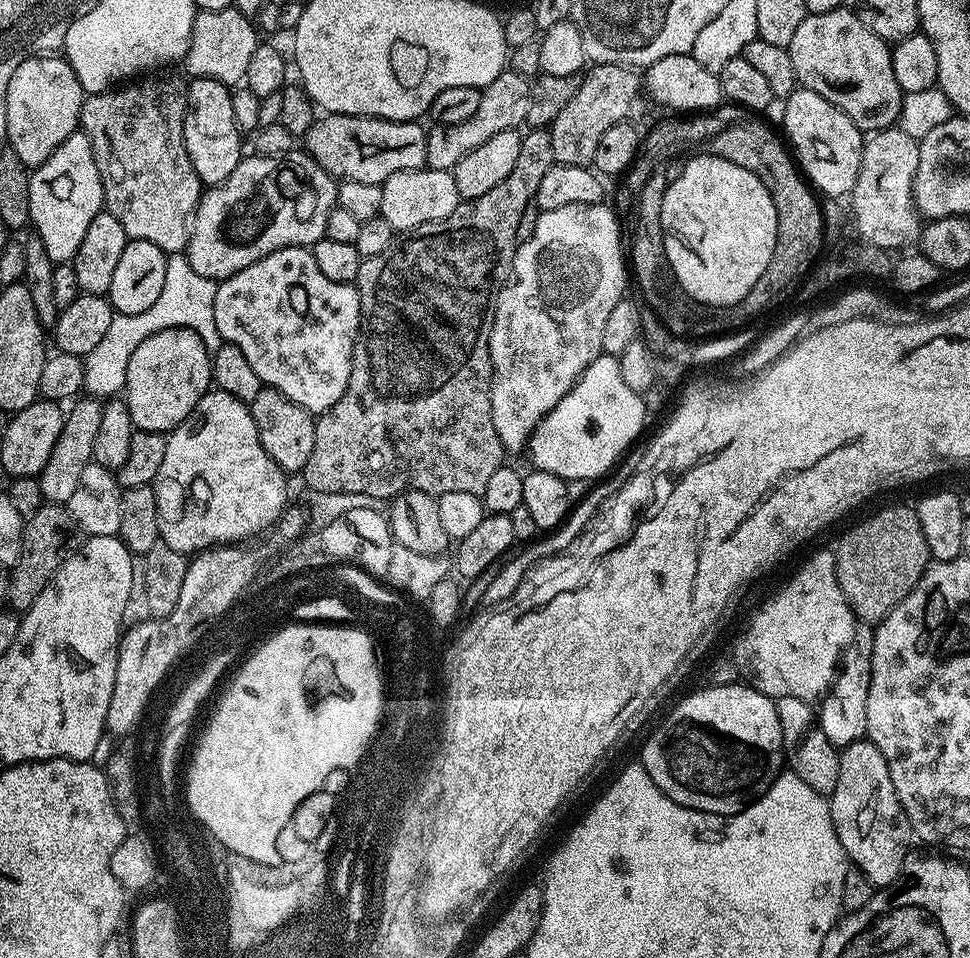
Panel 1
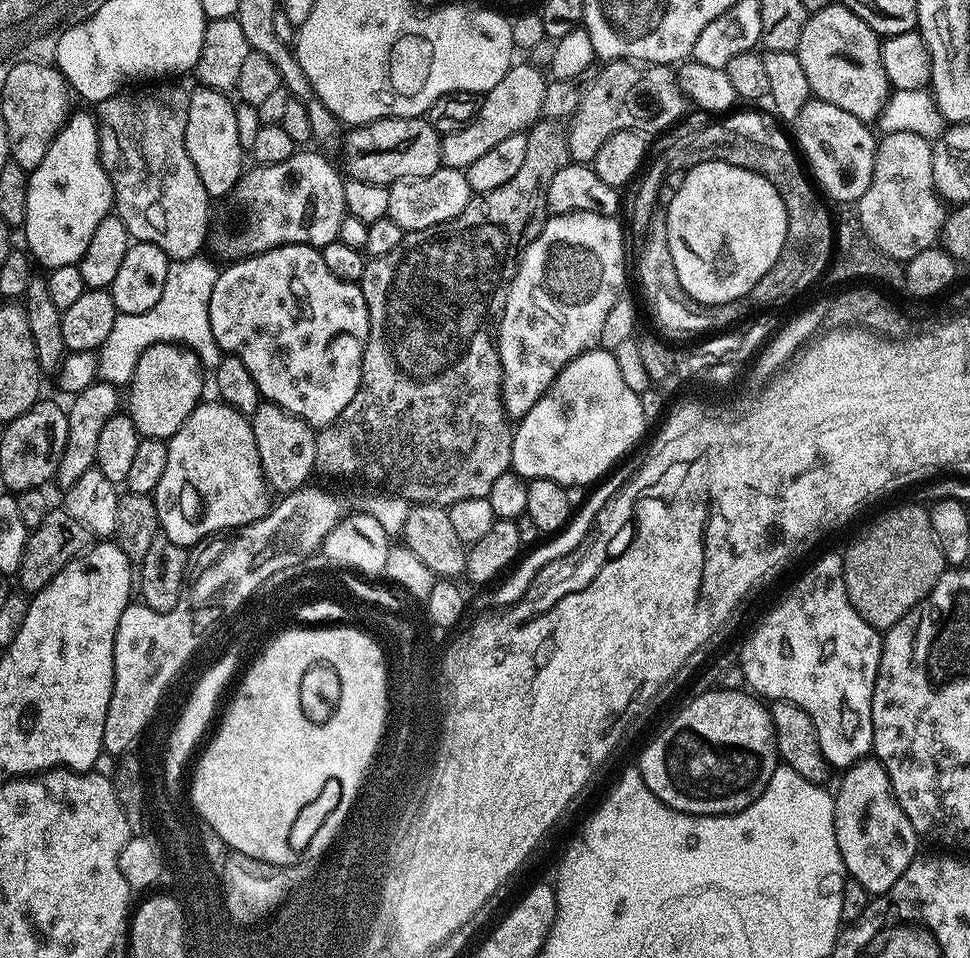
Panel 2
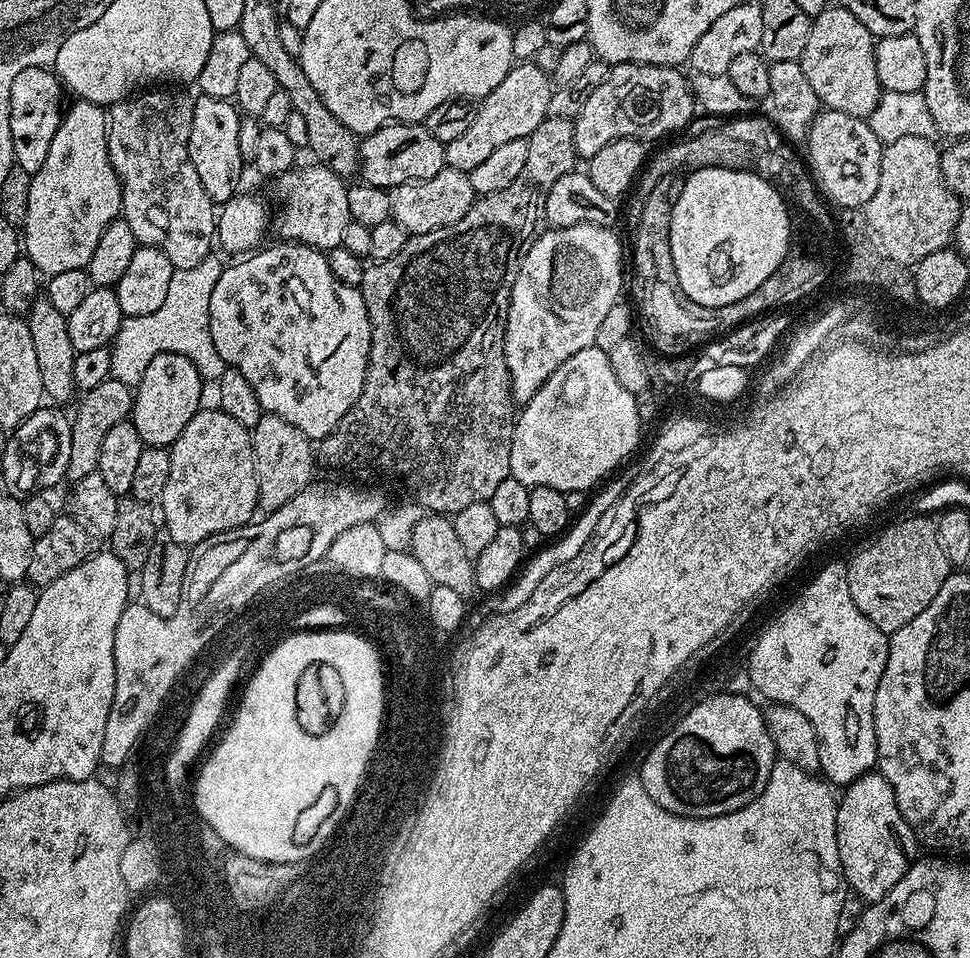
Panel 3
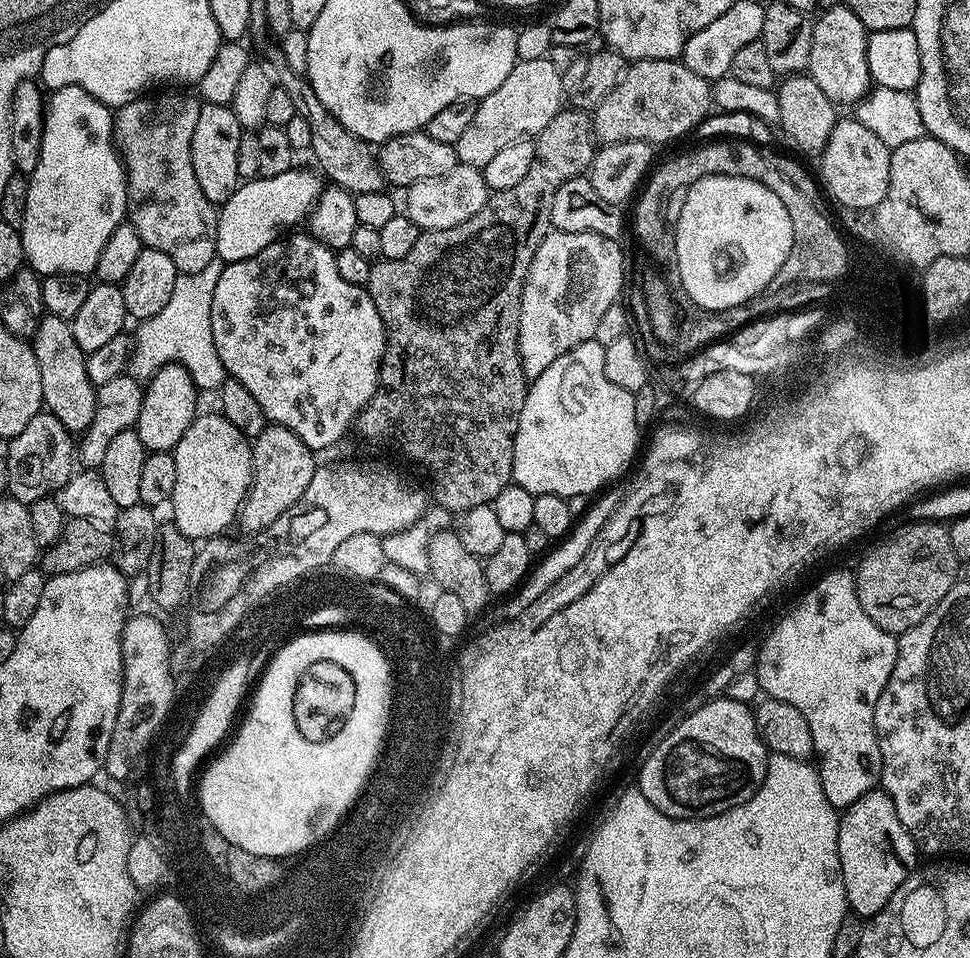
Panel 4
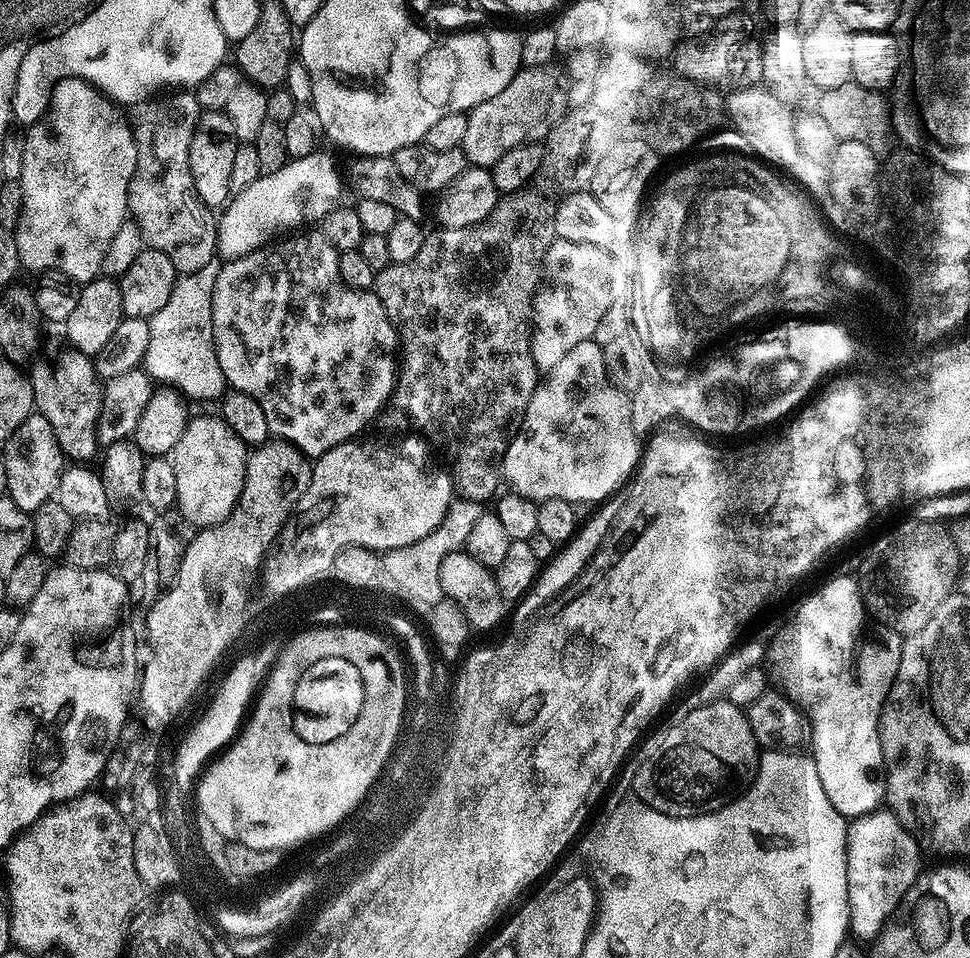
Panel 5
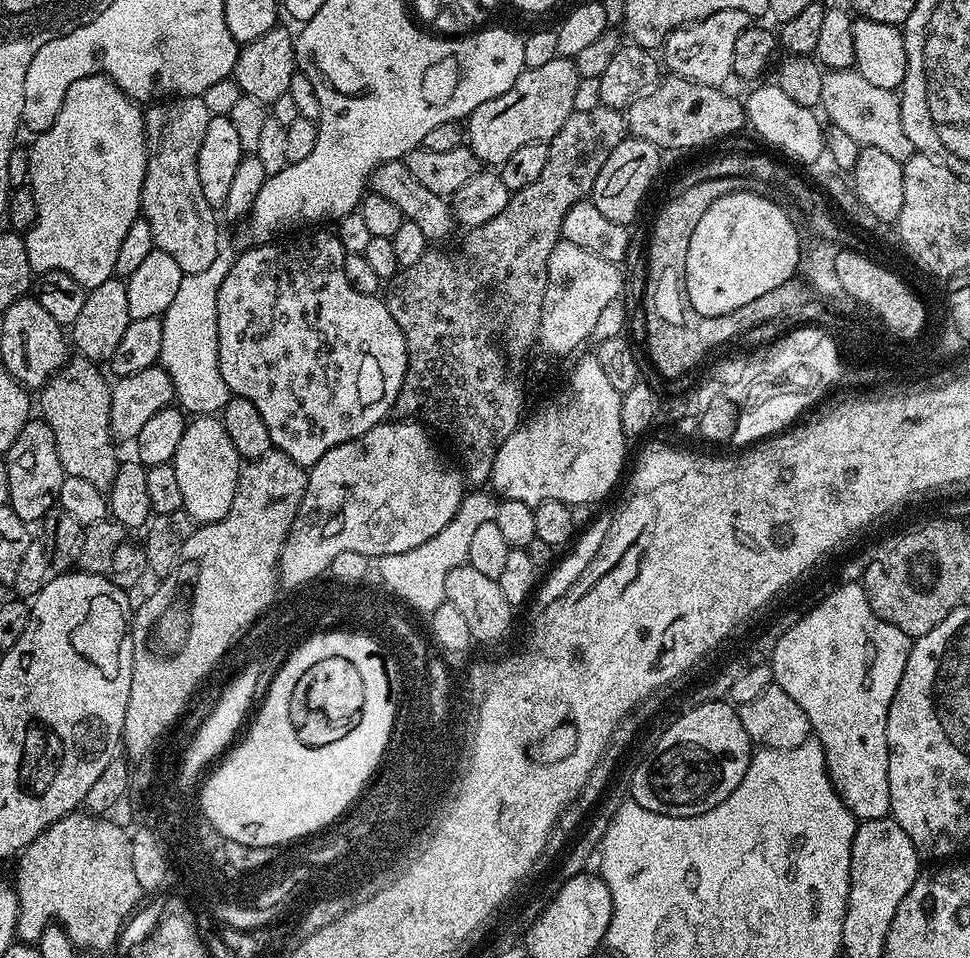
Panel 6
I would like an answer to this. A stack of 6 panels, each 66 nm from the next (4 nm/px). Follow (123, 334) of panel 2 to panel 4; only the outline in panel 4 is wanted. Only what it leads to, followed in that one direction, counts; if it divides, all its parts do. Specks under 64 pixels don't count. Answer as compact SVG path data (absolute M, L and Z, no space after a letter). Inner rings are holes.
M219 258L212 260L210 266L206 266L206 270L198 270L198 274L180 274L177 281L174 282L174 294L170 294L170 302L166 302L166 306L162 306L162 310L158 310L158 314L154 314L154 318L149 320L139 321L136 332L136 340L134 336L134 343L130 348L130 355L127 361L127 371L132 375L135 380L147 382L152 379L152 375L159 370L162 366L167 364L178 363L185 368L190 374L190 378L196 384L197 389L204 390L204 388L212 388L212 390L219 389L220 385L226 379L226 373L222 366L222 358L218 358L218 350L214 346L214 330L210 330L210 302L214 302L214 286L218 286L218 278L222 278L222 270L224 269L225 262Z

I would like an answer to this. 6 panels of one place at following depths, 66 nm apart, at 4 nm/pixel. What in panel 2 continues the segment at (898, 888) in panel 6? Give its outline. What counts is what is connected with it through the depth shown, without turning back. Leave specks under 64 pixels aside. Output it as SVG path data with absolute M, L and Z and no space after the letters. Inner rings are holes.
M875 758L869 760L857 759L849 768L843 769L844 777L840 785L834 788L834 834L838 842L838 850L842 854L844 871L853 880L857 880L870 894L879 894L890 890L898 878L910 866L910 862L917 859L916 844L918 837L914 826L910 826L910 818L898 806L894 790L890 786L890 778L886 770Z

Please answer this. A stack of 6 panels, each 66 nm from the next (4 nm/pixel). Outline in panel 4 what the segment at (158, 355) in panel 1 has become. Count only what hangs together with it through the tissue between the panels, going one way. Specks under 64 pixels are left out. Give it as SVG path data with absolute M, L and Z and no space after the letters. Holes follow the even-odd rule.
M180 364L162 366L147 381L142 398L142 412L136 419L135 431L142 438L145 453L172 452L178 446L182 434L192 425L198 415L196 409L198 389L188 371Z

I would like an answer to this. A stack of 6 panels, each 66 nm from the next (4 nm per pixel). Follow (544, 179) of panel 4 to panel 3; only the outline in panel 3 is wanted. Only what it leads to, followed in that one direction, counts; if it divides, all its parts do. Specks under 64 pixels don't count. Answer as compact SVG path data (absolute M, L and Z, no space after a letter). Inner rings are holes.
M548 115L528 137L528 153L526 154L526 166L506 190L498 190L498 194L486 194L473 200L470 210L458 218L450 226L442 226L438 230L430 230L426 234L409 235L408 241L402 246L394 258L386 258L369 263L365 270L365 276L359 286L364 295L366 310L370 314L370 326L372 327L372 341L370 342L370 354L368 355L368 369L366 370L366 382L362 386L362 394L358 394L358 402L346 410L342 422L331 432L328 437L318 444L318 456L332 468L369 468L396 484L401 484L409 492L411 499L421 504L424 509L432 514L454 514L458 510L466 510L466 506L475 504L487 504L488 500L498 490L502 478L512 475L510 470L510 450L507 446L501 448L460 448L460 420L456 415L461 412L468 416L473 412L480 420L492 420L495 416L504 416L511 408L514 408L512 399L512 387L510 386L510 374L506 364L504 353L504 323L508 319L508 307L512 301L514 282L518 278L518 270L522 253L526 245L537 235L536 223L541 223L544 211L544 197L548 194L548 188L558 182L558 178L567 176L577 167L578 157L574 144L574 123L566 117L554 117Z

